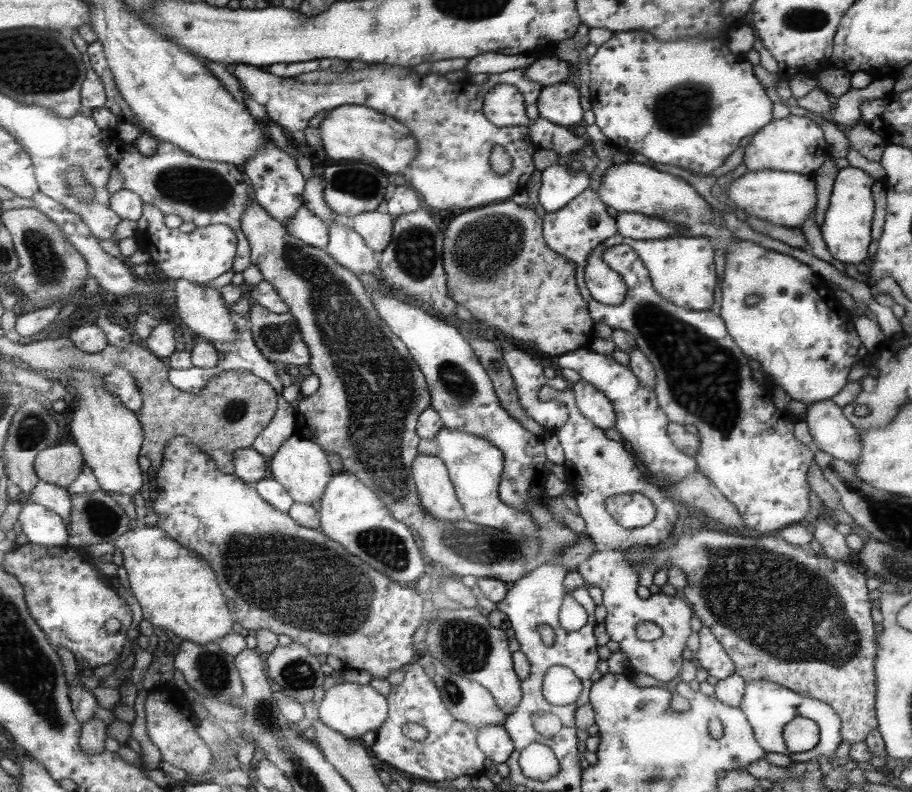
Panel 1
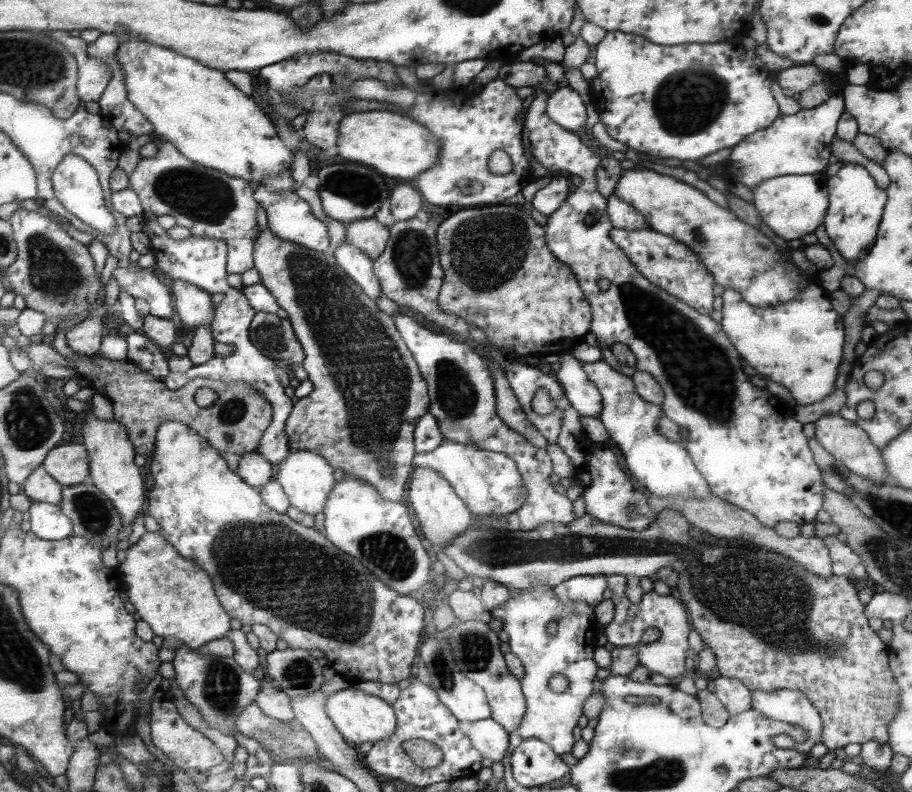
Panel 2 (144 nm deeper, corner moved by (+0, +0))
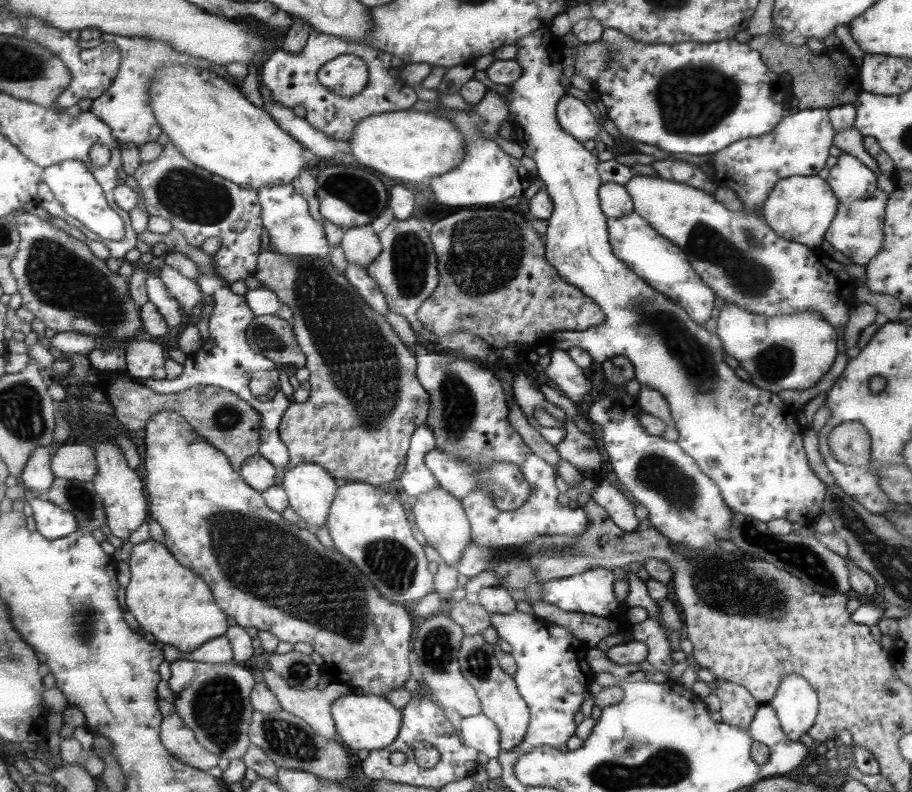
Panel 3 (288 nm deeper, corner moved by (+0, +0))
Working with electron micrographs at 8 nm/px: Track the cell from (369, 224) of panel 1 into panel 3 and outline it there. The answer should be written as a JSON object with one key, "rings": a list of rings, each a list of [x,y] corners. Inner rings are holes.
{"rings":[[[361,226],[347,230],[343,240],[343,250],[347,262],[357,262],[369,268],[383,254],[383,244],[381,238],[373,232],[373,226]]]}

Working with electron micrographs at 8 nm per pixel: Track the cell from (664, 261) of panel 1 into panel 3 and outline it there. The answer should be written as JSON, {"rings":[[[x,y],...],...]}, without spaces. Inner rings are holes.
{"rings":[[[635,212],[617,220],[611,218],[607,226],[609,226],[609,246],[613,246],[613,254],[621,258],[621,262],[625,262],[629,270],[633,270],[633,274],[637,274],[637,278],[641,278],[649,288],[677,302],[697,324],[703,326],[703,322],[709,318],[713,310],[715,292],[709,290],[705,282],[701,282],[697,270],[693,270],[693,264],[685,256],[685,250],[679,250],[677,246],[673,246],[673,242],[669,242],[669,238],[657,234],[657,230],[653,230],[649,222],[645,222],[645,218],[637,216]]]}

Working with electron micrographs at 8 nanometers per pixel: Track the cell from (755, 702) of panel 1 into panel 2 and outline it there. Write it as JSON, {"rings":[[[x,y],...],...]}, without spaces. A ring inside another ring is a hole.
{"rings":[[[753,690],[751,692],[753,698],[753,706],[749,710],[757,712],[761,718],[765,720],[773,720],[773,722],[785,722],[791,726],[799,726],[807,732],[807,740],[797,744],[795,740],[791,740],[789,736],[773,736],[771,742],[775,748],[779,750],[793,750],[805,758],[809,758],[809,752],[815,744],[823,744],[823,736],[825,736],[825,720],[821,718],[821,712],[813,706],[813,702],[809,702],[809,698],[805,698],[805,694],[795,692],[795,690],[771,690],[769,694],[765,694],[765,690]]]}

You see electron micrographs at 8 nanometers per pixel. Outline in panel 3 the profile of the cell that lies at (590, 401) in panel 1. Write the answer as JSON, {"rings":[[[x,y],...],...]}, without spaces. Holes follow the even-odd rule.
{"rings":[[[565,350],[551,352],[551,366],[547,368],[547,378],[549,384],[553,384],[561,394],[565,394],[573,404],[583,402],[585,396],[593,390],[591,382],[583,374],[583,368],[579,368]]]}

